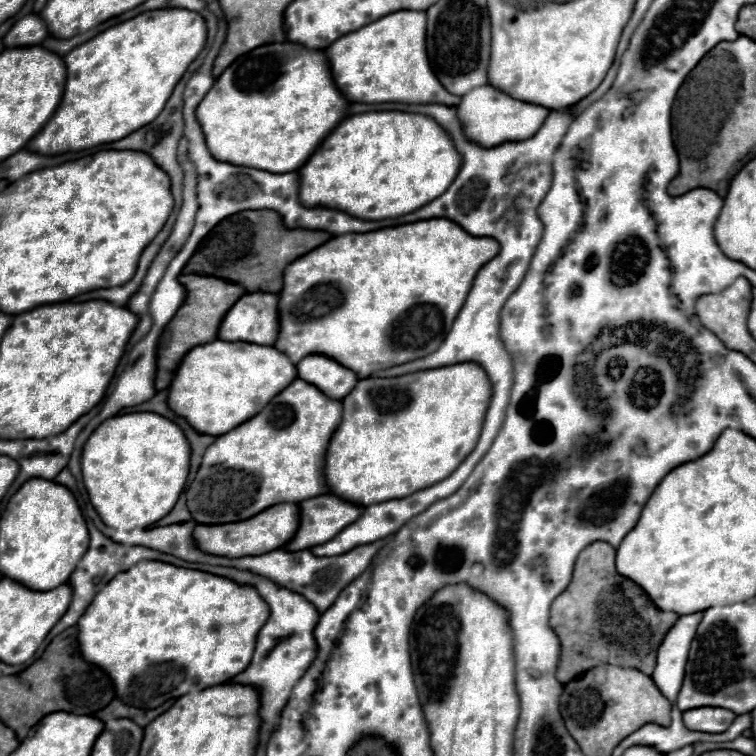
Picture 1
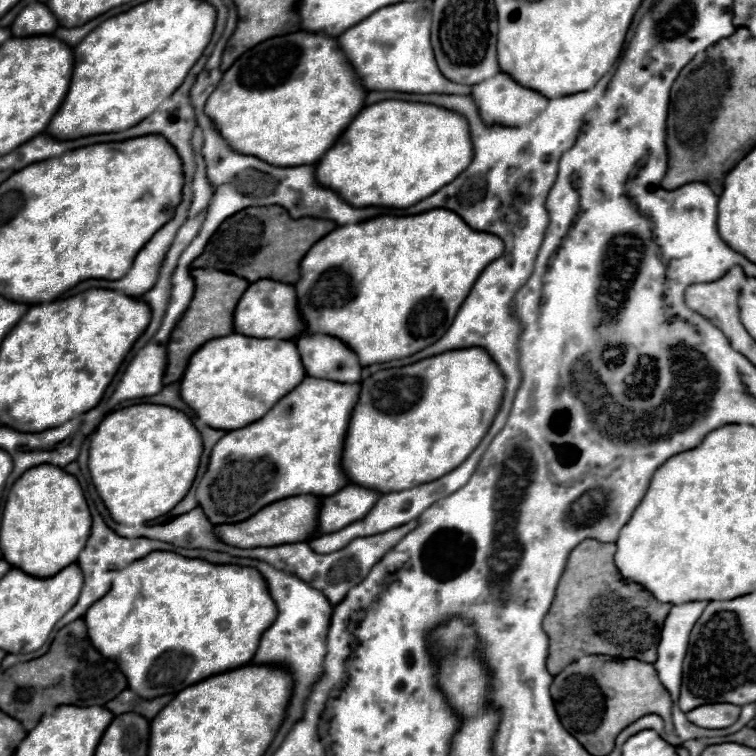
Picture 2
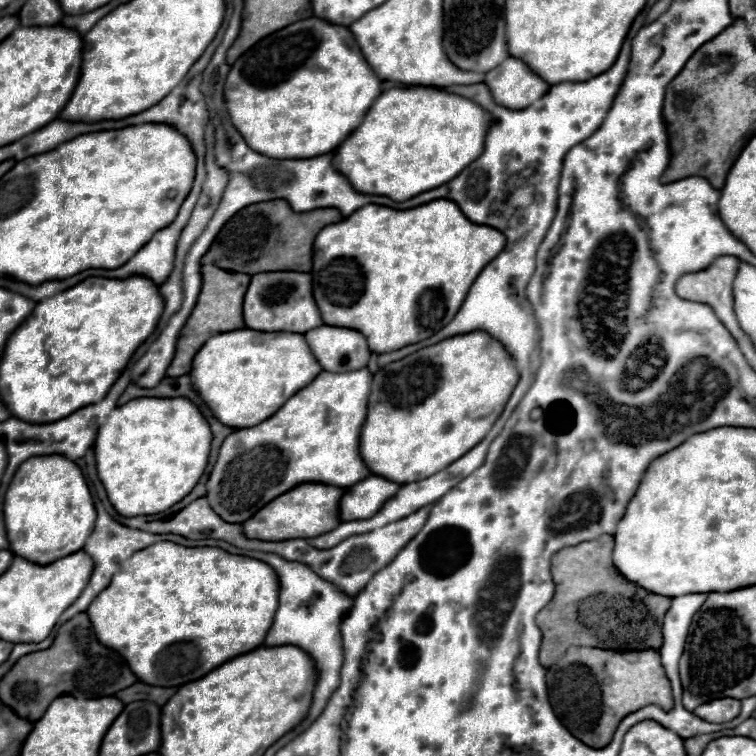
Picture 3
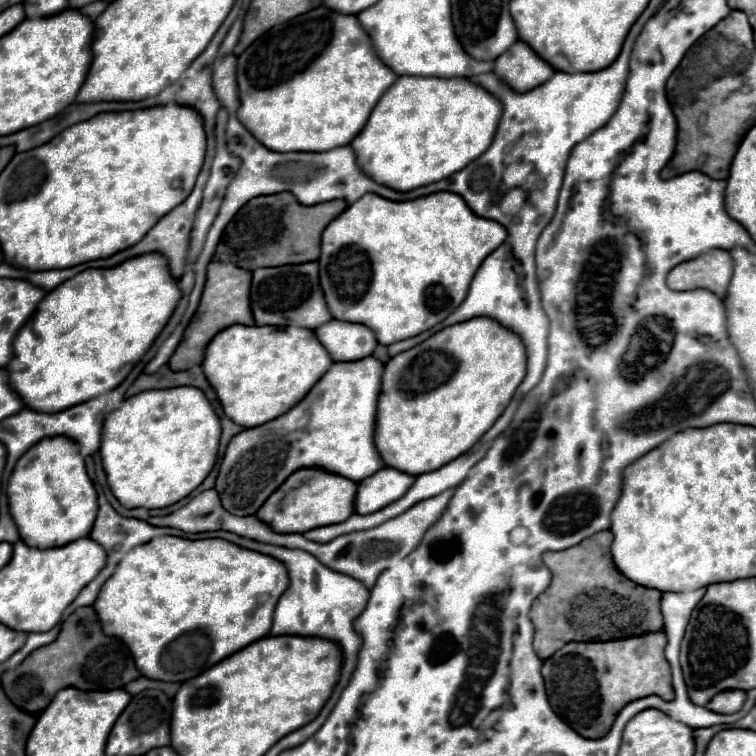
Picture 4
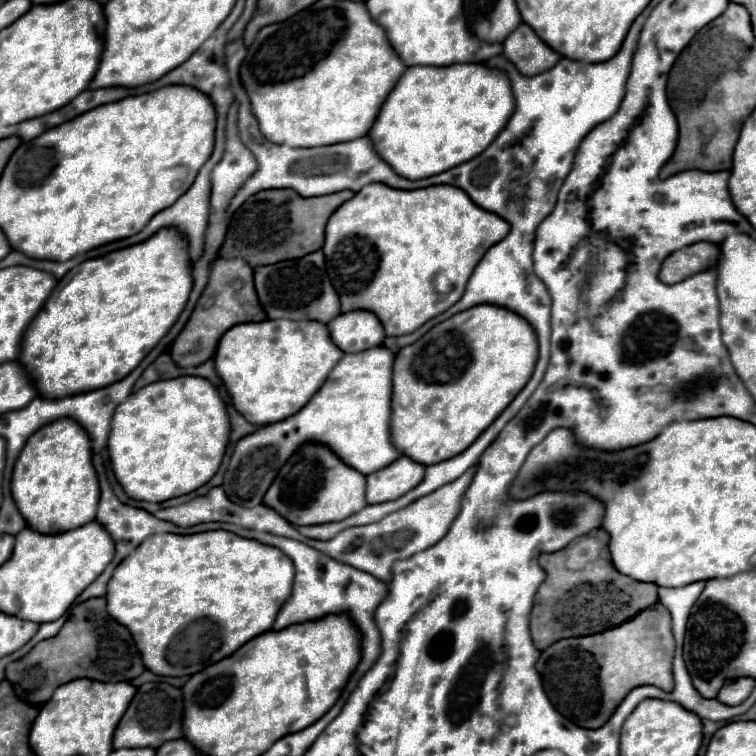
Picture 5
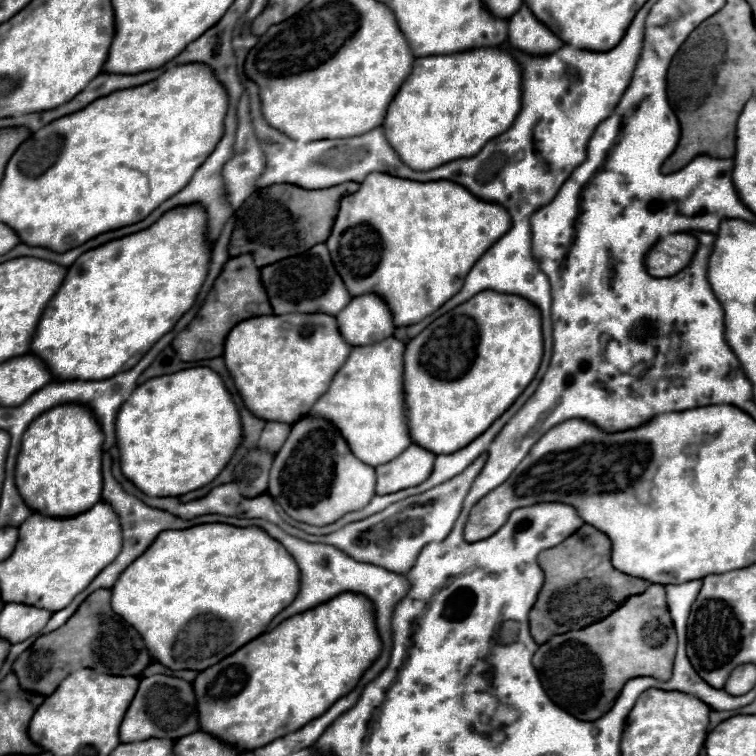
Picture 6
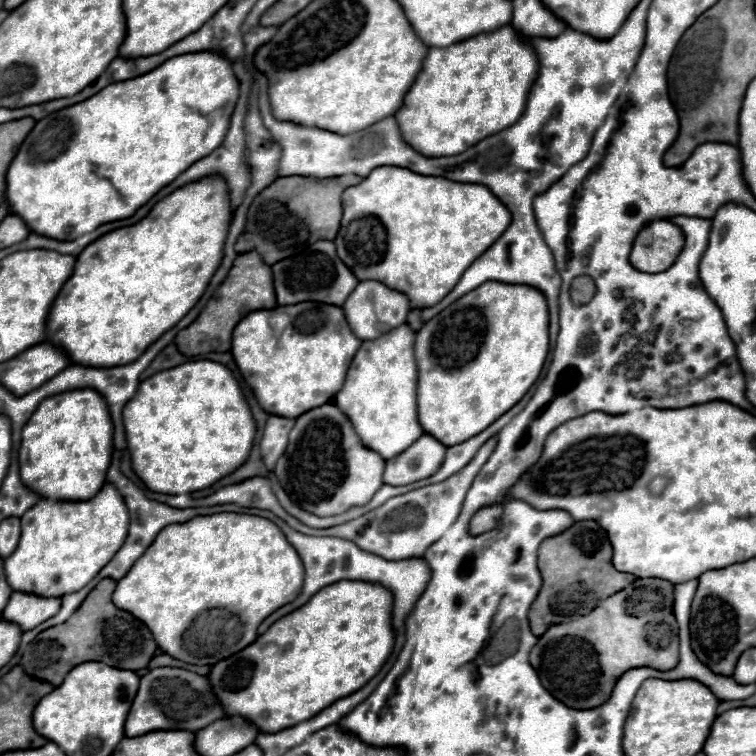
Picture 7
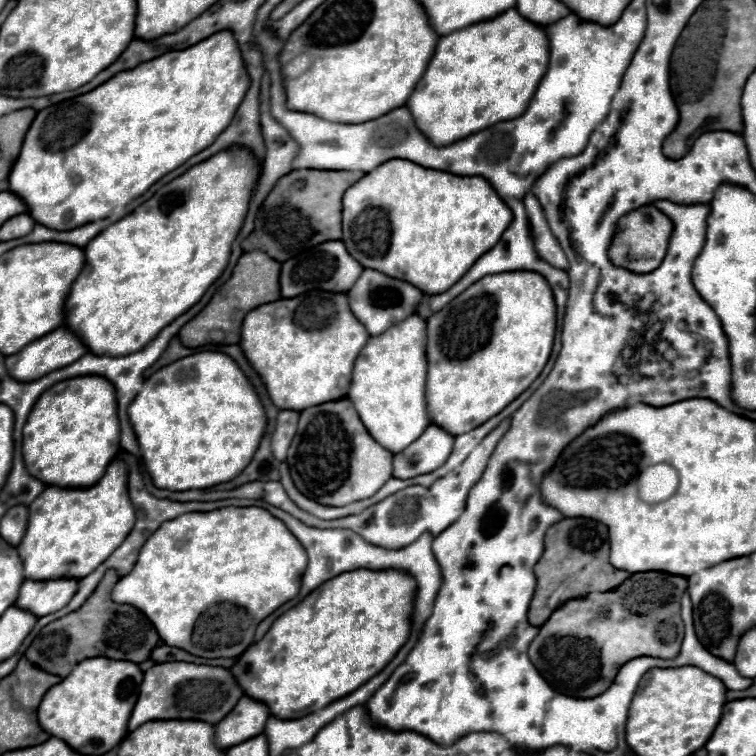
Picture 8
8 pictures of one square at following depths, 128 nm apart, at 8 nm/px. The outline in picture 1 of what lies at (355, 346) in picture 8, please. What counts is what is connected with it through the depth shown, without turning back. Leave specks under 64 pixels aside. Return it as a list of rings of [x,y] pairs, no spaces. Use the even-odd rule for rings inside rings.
[[[214,340],[182,358],[168,388],[168,406],[196,432],[220,436],[256,416],[294,378],[296,368],[274,346]]]

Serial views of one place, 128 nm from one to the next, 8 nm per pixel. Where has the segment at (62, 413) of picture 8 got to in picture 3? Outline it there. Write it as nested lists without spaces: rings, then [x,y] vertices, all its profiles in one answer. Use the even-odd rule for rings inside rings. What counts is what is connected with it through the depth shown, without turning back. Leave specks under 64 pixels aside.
[[[60,454],[34,456],[14,474],[4,498],[4,524],[10,552],[34,564],[50,564],[78,552],[94,526],[96,510],[80,468]]]

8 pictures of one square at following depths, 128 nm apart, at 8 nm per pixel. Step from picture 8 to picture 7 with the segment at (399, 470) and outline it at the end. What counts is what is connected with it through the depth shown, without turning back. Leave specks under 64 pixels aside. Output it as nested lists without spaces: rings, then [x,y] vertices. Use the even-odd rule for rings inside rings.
[[[422,436],[402,454],[386,462],[382,482],[384,484],[410,484],[432,476],[446,456],[446,446],[432,436]]]

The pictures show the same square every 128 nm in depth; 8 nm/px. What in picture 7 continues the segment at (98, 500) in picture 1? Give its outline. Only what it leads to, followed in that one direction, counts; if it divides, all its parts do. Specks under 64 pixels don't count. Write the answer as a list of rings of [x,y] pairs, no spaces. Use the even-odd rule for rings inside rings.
[[[186,362],[144,380],[122,412],[132,470],[148,490],[184,494],[212,486],[242,466],[256,424],[232,370],[218,362]]]

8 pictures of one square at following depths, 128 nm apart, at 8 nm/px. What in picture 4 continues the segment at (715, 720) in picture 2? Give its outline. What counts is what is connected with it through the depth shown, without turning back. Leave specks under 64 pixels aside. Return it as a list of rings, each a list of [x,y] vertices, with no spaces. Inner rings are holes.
[[[742,690],[720,692],[706,704],[706,708],[712,712],[718,712],[718,714],[734,714],[742,708],[744,700],[746,700],[746,692],[742,692]]]

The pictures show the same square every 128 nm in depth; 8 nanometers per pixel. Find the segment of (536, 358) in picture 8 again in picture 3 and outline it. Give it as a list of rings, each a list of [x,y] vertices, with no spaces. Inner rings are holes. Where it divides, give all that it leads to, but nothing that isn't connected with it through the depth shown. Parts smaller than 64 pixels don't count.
[[[486,332],[454,336],[394,364],[386,364],[372,378],[368,414],[360,432],[360,456],[366,468],[370,468],[372,474],[398,484],[424,480],[426,476],[448,468],[490,432],[516,382],[518,370],[514,368],[512,358],[506,354],[504,346]]]

